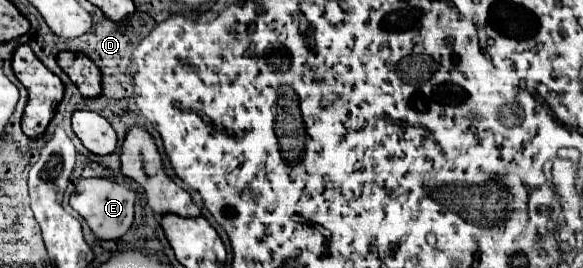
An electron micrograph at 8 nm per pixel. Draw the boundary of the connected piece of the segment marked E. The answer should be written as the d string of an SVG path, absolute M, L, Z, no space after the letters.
M82 178L70 196L70 206L88 222L90 230L102 240L122 238L134 220L134 200L136 194L108 178Z

